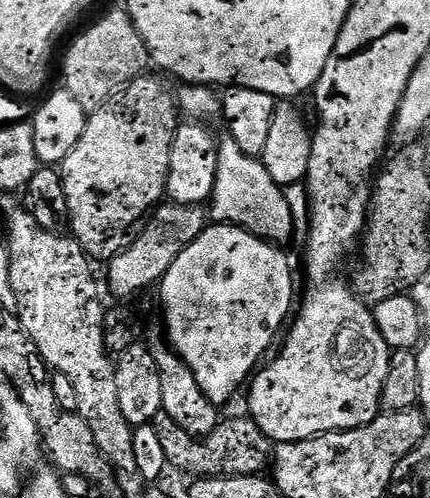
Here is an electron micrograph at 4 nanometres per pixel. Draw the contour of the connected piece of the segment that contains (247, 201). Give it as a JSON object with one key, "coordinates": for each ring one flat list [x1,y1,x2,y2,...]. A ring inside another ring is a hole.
{"coordinates":[[230,137,220,140,219,169,211,200,211,219,214,224,228,223,242,227,270,243,285,245,293,237,295,212,285,200,284,190,277,185,260,158,243,153],[213,207,213,211,212,211]]}

